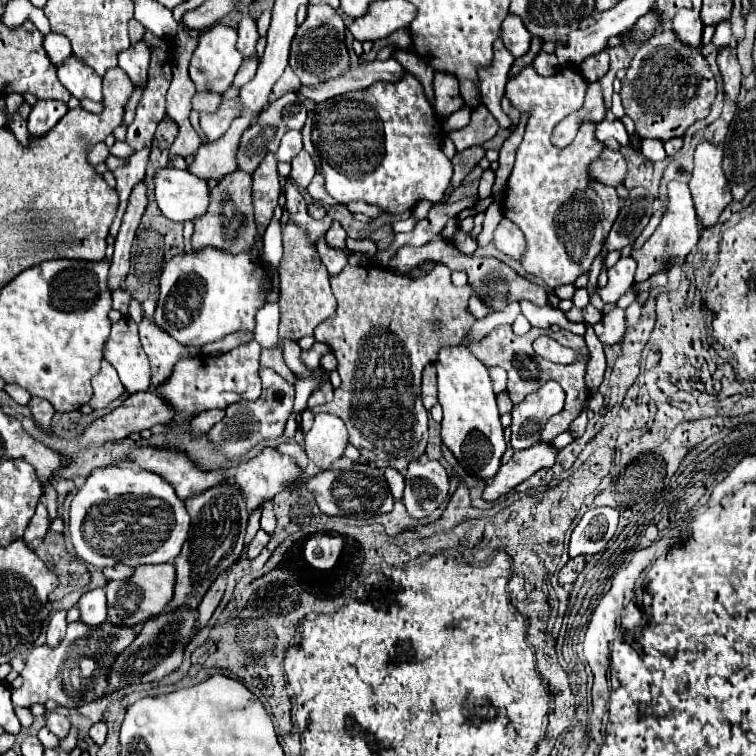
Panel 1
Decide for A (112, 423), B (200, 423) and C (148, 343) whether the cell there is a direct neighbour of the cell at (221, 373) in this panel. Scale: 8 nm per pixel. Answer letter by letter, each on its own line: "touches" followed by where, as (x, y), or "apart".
A: touches (167, 402)
B: touches (205, 410)
C: touches (172, 371)

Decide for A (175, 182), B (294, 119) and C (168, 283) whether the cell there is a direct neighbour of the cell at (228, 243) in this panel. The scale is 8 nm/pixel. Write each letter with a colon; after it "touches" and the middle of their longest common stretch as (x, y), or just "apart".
A: touches (207, 206)
B: touches (244, 171)
C: touches (222, 250)

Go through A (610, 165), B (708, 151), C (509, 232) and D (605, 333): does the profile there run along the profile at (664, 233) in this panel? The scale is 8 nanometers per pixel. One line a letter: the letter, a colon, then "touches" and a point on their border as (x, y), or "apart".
A: apart
B: touches (694, 207)
C: apart
D: apart

